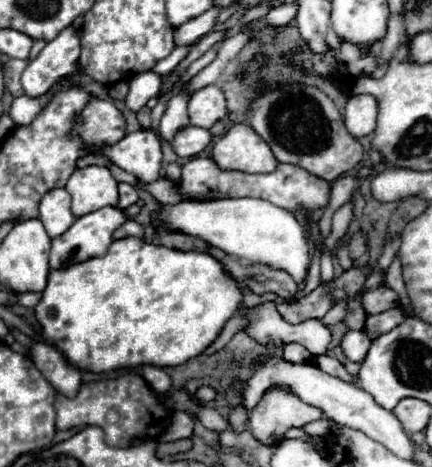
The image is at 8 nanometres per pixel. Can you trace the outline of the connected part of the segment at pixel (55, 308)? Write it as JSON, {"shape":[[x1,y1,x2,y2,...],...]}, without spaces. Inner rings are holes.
{"shape":[[124,238,124,240,114,240,106,252,106,256,100,258,88,258,86,262,80,264,72,264,68,268,60,268,60,270,52,270,48,276,48,286,42,292,40,302,36,304,36,322,38,322,38,330,40,330,40,338,50,342,56,350,62,352,62,356,66,358,66,362,74,368,82,368,88,372,96,372,96,374,106,374,106,372,114,372,120,368,138,368,138,366,178,366,184,364,196,356,200,356,220,334,222,326,226,324,226,320,238,310,236,304,242,302,242,292,236,286,236,282,226,276,222,272,222,264,212,258,210,254,202,254,202,252,176,252,164,246,154,246,154,244,146,244,144,240,136,240,136,238]]}

